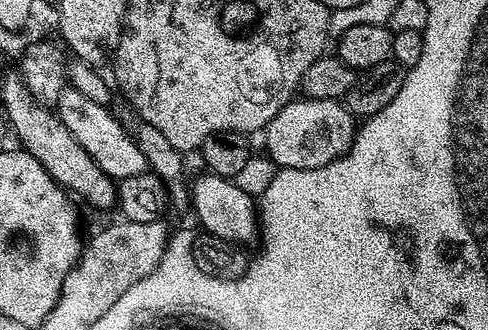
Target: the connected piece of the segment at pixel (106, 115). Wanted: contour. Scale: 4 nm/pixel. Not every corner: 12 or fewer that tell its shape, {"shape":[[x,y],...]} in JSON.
{"shape":[[68,86],[58,115],[114,181],[149,171],[108,104]]}

